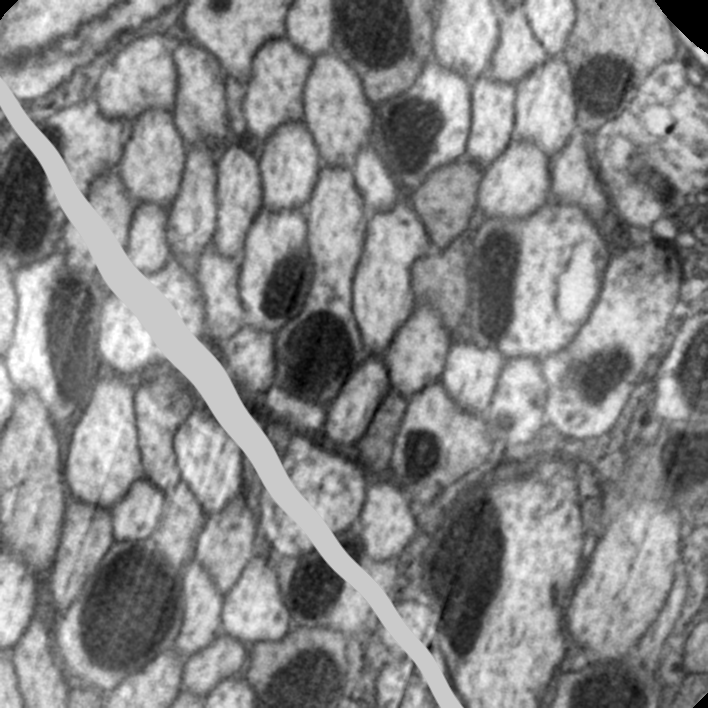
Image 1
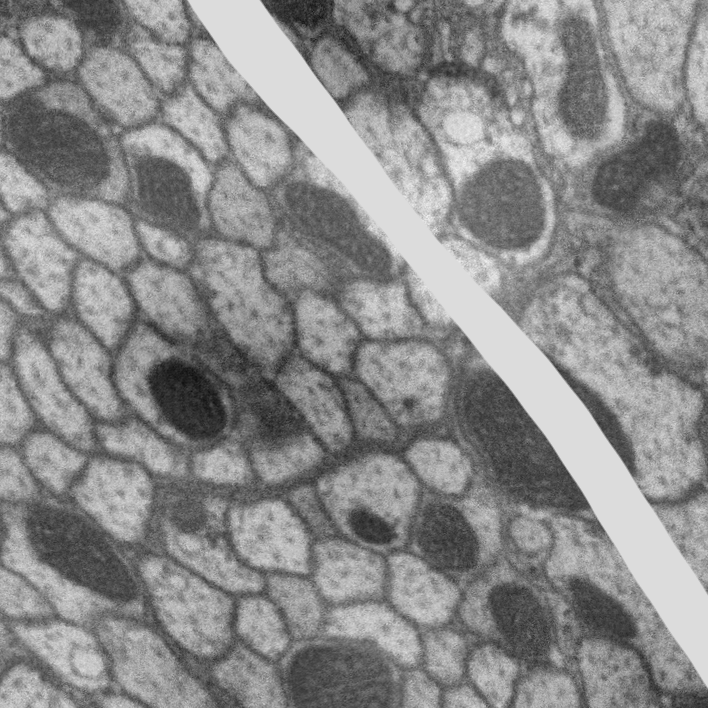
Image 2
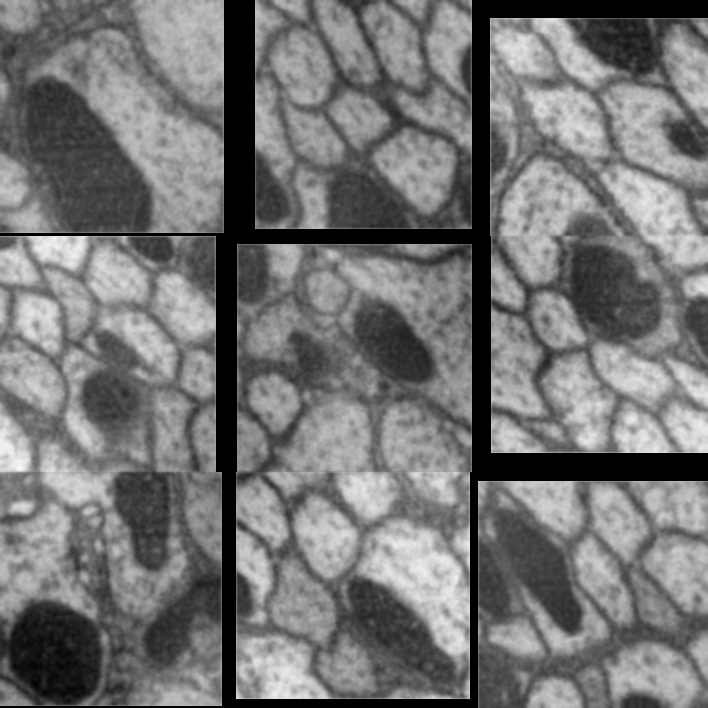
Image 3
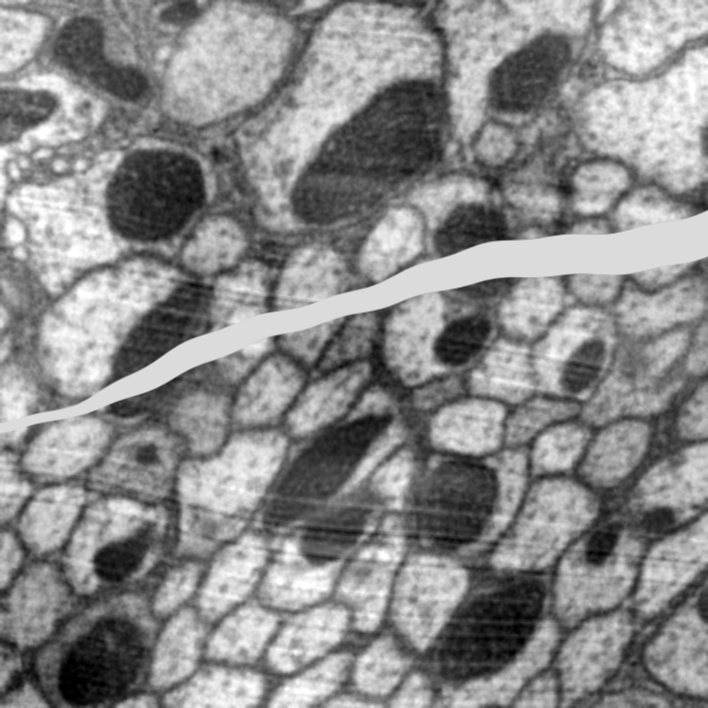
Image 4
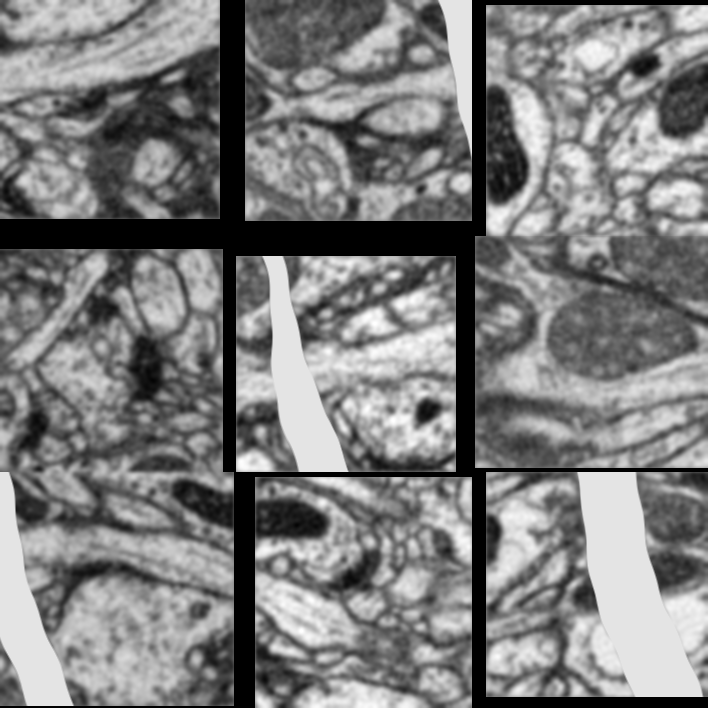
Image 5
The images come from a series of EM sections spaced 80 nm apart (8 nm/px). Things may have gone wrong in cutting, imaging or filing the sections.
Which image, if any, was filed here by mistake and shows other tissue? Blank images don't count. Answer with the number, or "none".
5

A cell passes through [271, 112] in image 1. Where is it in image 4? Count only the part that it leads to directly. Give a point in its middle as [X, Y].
[219, 691]

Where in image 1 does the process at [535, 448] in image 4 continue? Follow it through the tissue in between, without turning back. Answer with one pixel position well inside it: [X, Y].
[137, 517]

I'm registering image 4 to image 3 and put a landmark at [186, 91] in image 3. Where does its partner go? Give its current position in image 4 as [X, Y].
[293, 52]

